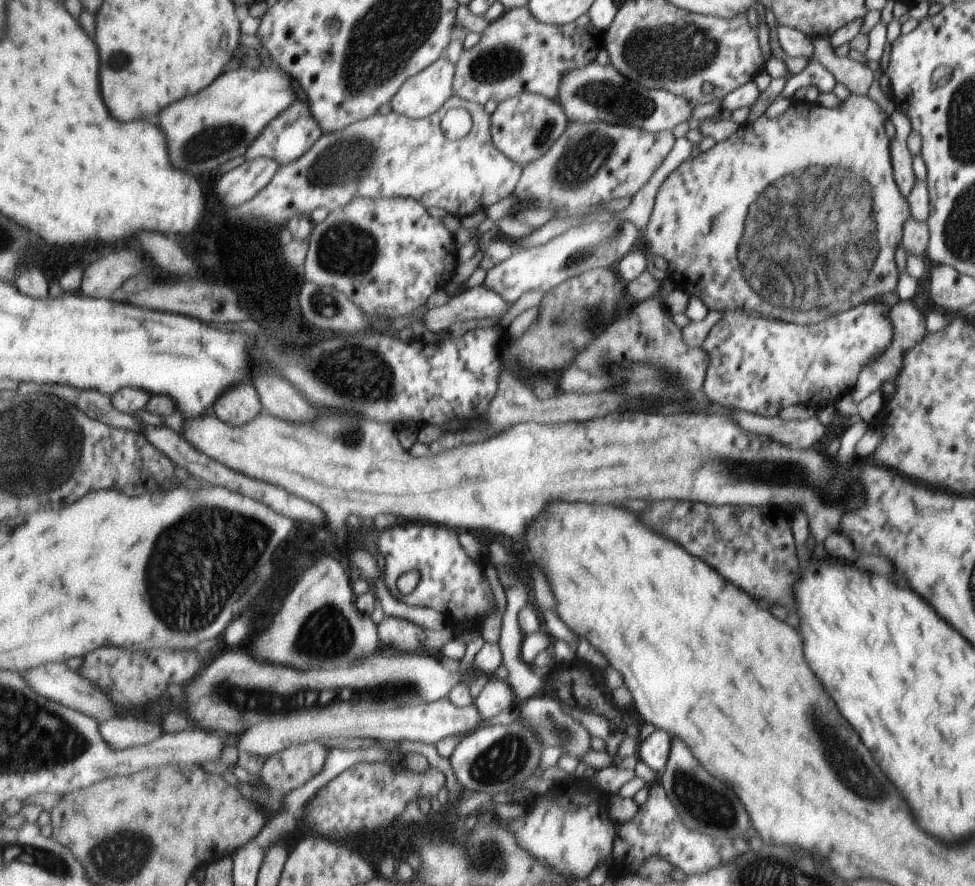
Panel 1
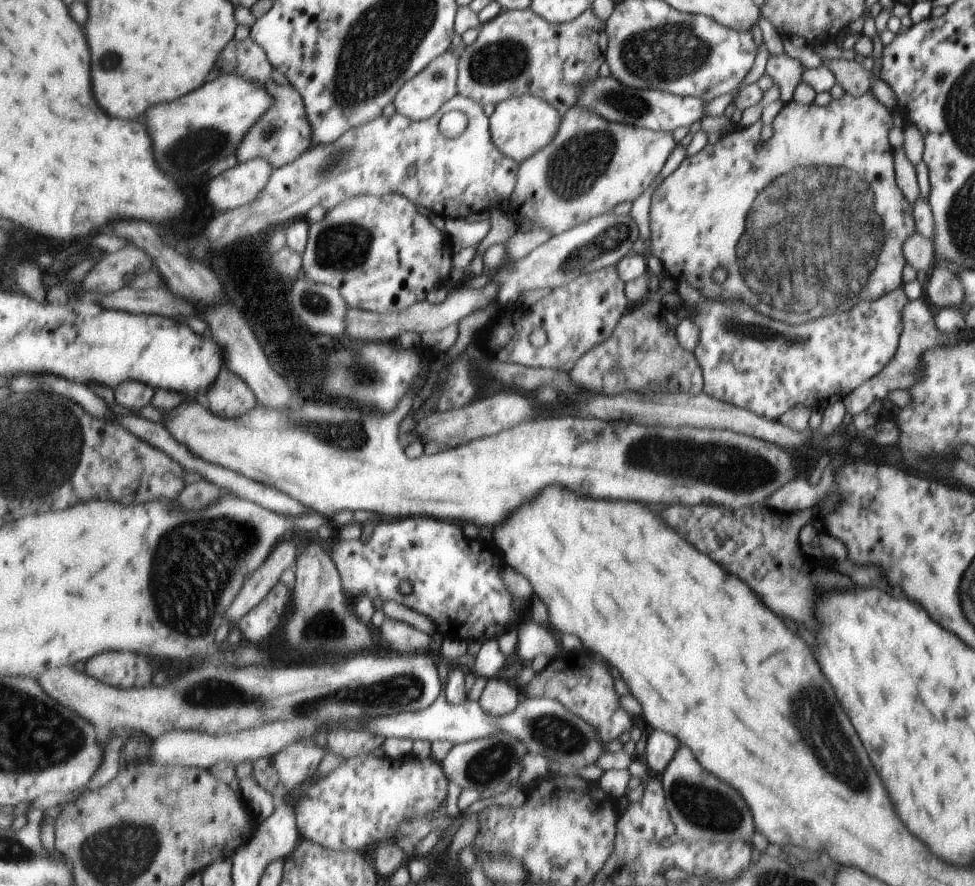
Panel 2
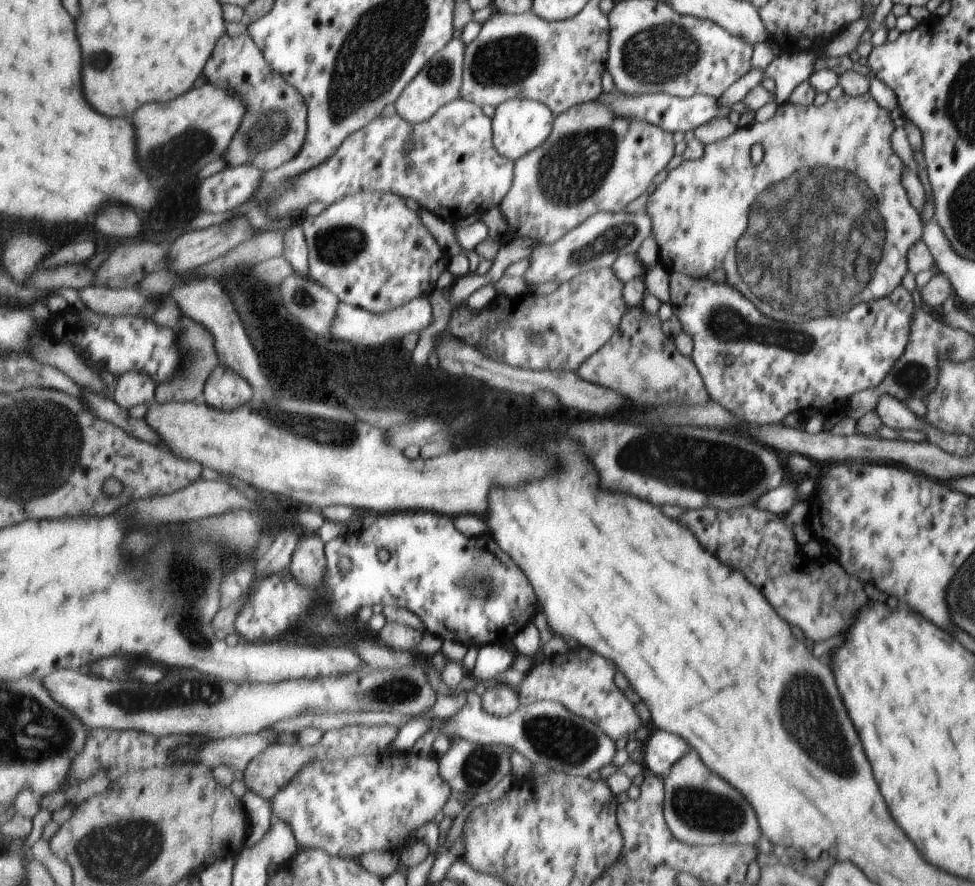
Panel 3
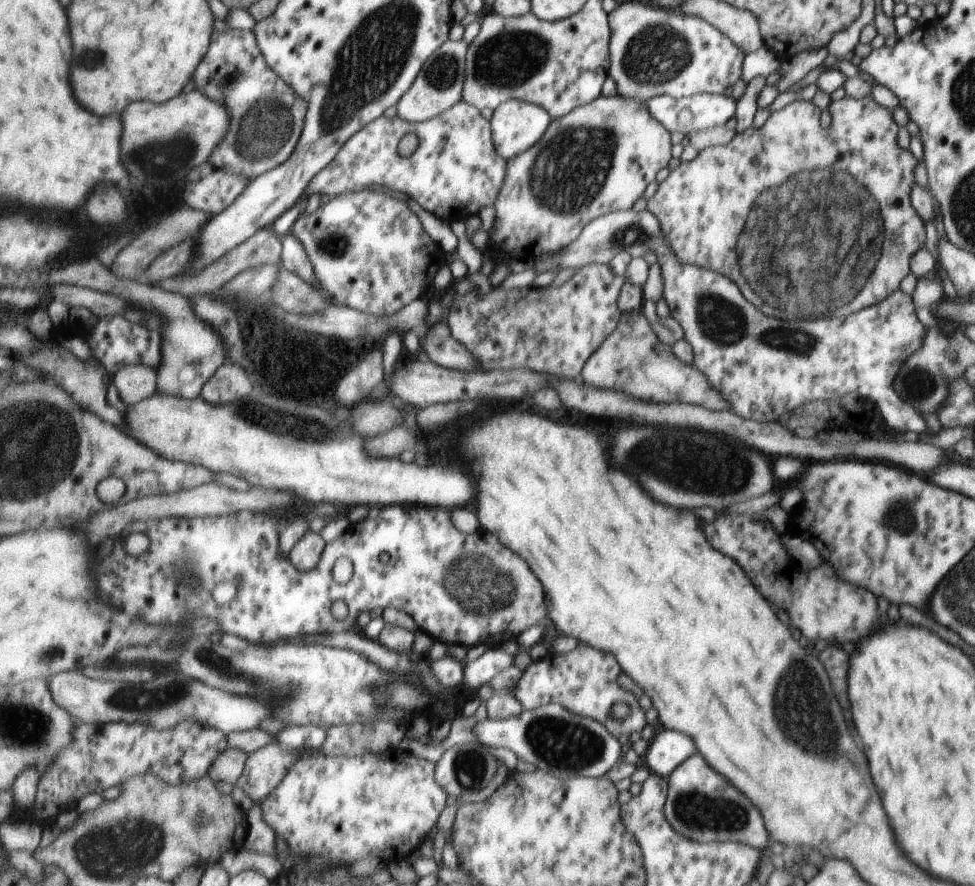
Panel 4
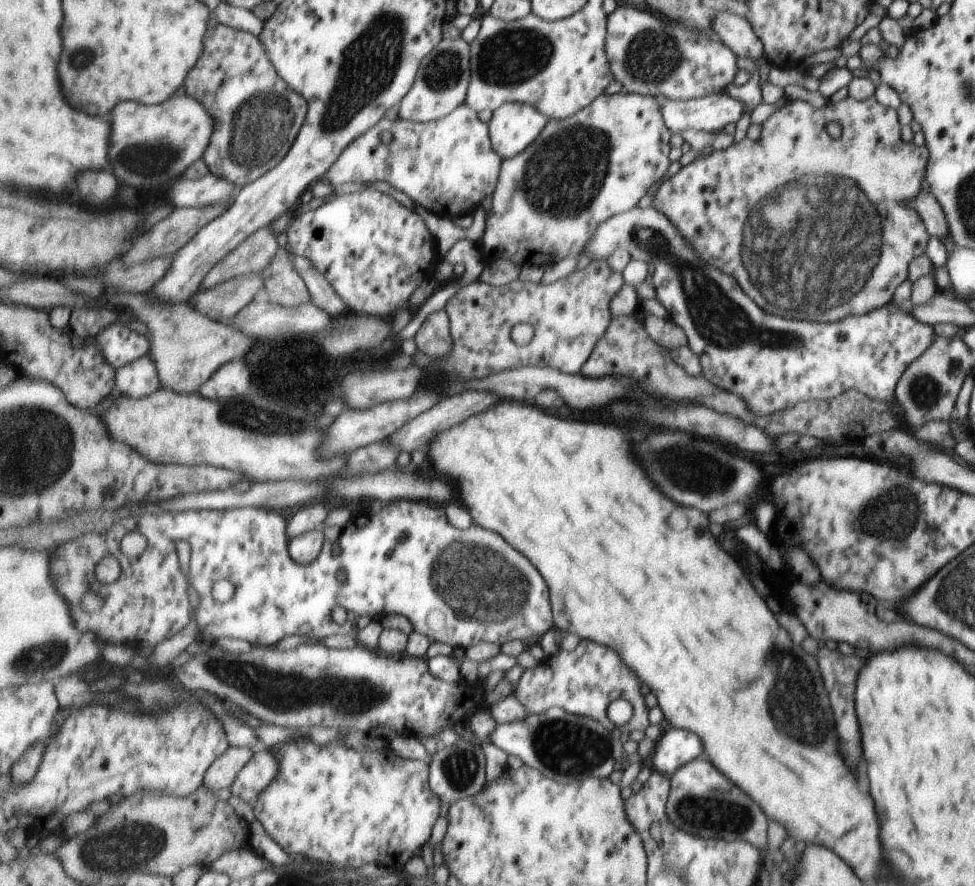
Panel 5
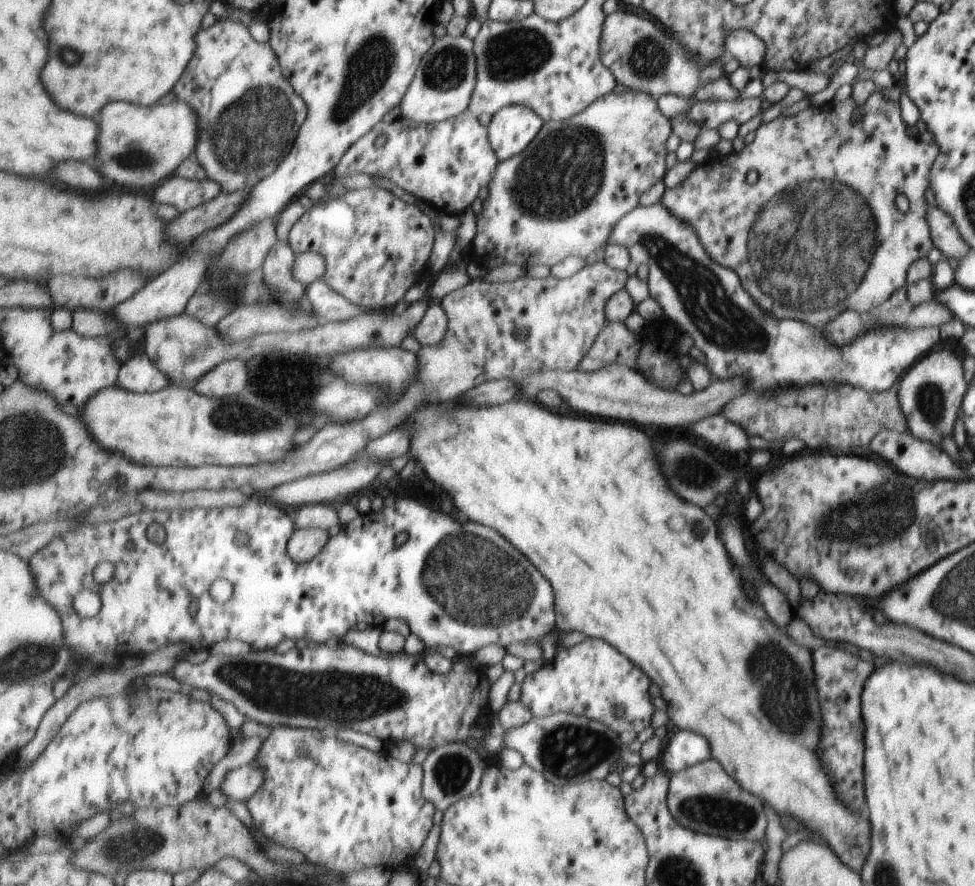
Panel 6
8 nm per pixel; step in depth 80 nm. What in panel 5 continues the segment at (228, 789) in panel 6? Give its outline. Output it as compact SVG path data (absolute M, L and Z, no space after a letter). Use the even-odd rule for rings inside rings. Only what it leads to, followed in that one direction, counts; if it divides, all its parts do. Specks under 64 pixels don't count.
M263 747L238 775L231 790L246 803L255 806L259 796L279 775L279 770L280 763L273 750Z

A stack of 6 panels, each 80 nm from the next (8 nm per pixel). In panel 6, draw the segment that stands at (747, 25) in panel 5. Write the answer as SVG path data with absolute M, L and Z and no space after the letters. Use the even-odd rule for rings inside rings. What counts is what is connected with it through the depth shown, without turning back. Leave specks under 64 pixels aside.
M739 29L727 35L725 48L728 58L736 58L740 67L763 66L767 48L765 41L749 30Z

